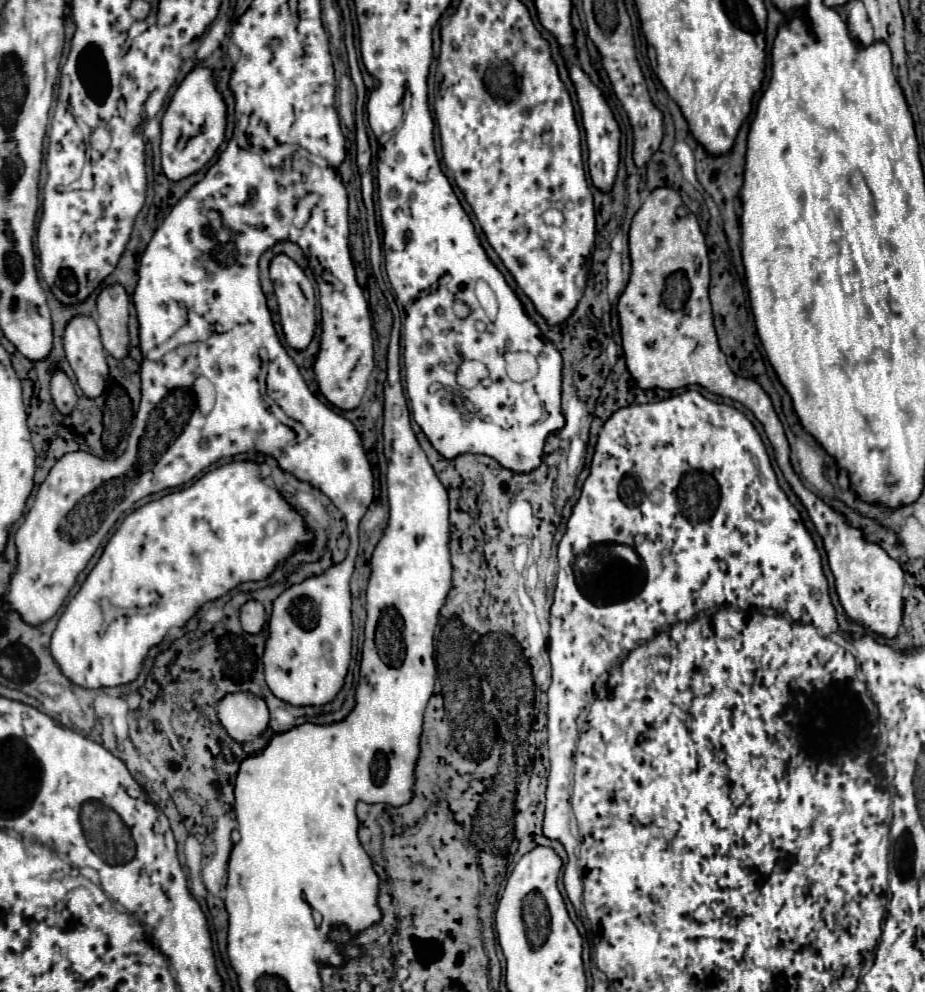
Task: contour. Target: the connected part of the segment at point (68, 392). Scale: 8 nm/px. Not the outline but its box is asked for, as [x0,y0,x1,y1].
[50,368,76,414]

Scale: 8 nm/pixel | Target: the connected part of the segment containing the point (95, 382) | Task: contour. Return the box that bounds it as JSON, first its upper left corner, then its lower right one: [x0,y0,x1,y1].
[64,316,108,398]

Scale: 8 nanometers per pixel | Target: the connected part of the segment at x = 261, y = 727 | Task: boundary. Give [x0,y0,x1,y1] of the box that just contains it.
[216,692,268,742]

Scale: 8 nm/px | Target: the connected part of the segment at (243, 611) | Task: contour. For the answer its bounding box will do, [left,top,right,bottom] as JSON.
[240,600,266,634]

